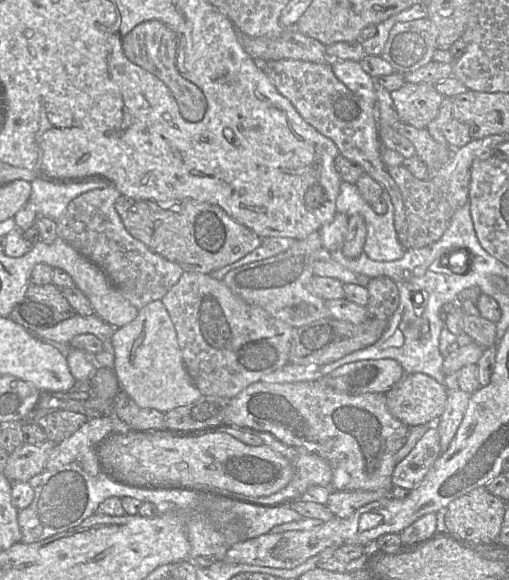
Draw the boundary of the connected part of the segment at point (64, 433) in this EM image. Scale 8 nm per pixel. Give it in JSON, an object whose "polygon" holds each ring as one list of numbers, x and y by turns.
{"polygon":[[57,411,38,421,49,441,56,444,68,439,89,420,83,414,72,411]]}

